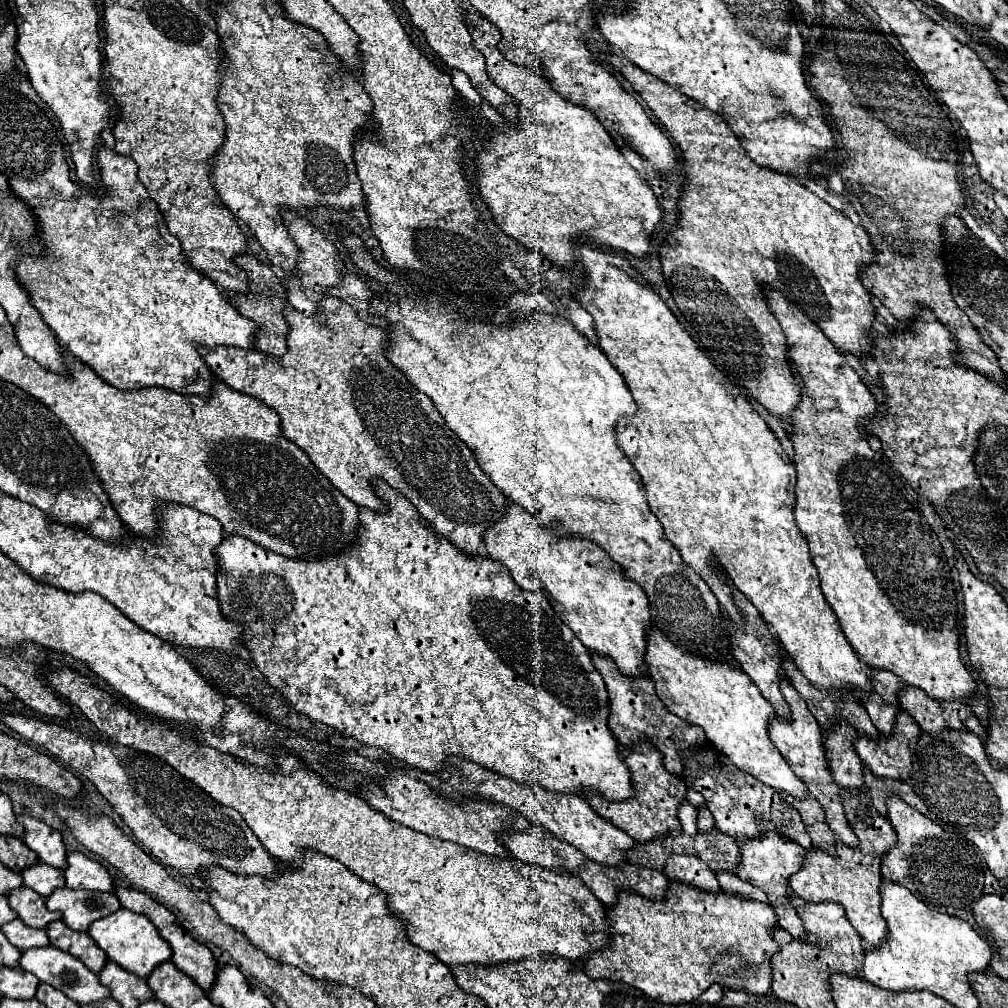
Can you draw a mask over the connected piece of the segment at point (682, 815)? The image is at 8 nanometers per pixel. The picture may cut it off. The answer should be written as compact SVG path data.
M689 802L683 803L678 810L678 818L680 819L680 823L682 825L683 831L688 835L695 835L695 824L697 818L695 813L692 812L692 808L690 811Z

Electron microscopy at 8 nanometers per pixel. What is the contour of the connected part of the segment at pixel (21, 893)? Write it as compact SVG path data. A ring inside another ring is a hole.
M24 885L18 887L18 889L12 889L8 893L8 901L10 901L10 907L18 913L18 917L30 927L44 929L48 923L62 917L56 911L54 913L48 911L46 905L44 905L44 897L38 895L36 891L24 887Z

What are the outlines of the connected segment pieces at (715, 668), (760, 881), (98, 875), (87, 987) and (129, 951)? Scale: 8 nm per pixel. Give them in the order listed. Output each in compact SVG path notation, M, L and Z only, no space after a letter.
M654 627L648 633L646 665L662 703L680 719L700 725L714 747L734 765L738 765L740 771L750 773L762 783L768 783L776 791L788 793L792 797L810 797L804 781L794 775L768 735L774 707L762 697L758 687L742 669L736 669L736 665L712 665L712 661L692 657L692 653L684 653L684 649L672 645L672 641L668 641L668 637Z
M774 831L764 833L764 837L760 841L738 841L740 851L742 851L742 865L738 869L738 877L760 887L768 899L770 905L778 917L778 925L788 931L794 939L806 941L806 929L802 925L802 921L798 919L796 909L790 903L790 877L800 869L800 865L804 865L804 859L808 857L808 849L802 849L800 845L792 843L792 841L784 841L784 837L776 835Z
M74 851L68 853L68 867L64 869L66 887L72 889L92 889L92 891L114 891L108 871L94 859Z
M48 945L48 947L34 947L34 949L26 949L22 951L20 957L20 967L24 971L34 973L40 981L60 989L64 995L68 995L72 1001L78 1001L78 1005L86 1005L86 1003L94 1003L100 999L106 999L110 995L110 991L98 981L98 977L86 969L84 963L80 963L80 959L72 957L70 953L62 953L60 949Z
M124 907L108 917L94 921L88 929L88 935L108 955L108 959L112 959L114 963L118 963L120 967L124 967L126 971L130 971L138 977L148 977L156 965L168 961L172 955L170 945L158 935L156 927L144 915L138 915Z

